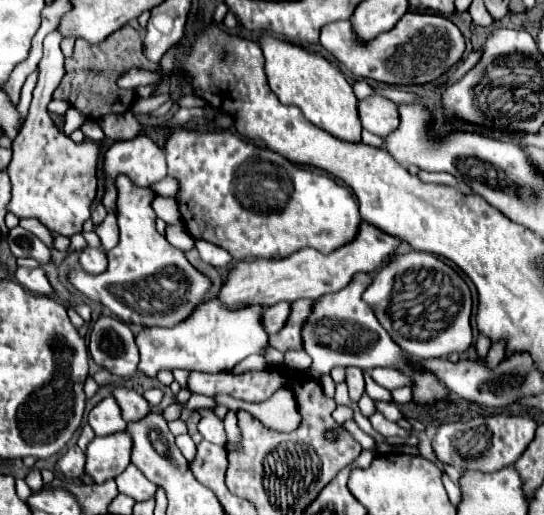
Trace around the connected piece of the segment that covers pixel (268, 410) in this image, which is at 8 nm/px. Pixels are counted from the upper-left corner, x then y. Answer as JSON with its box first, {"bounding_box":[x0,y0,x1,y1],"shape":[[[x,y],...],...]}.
{"bounding_box":[215,389,301,431],"shape":[[[281,389],[279,393],[273,393],[273,397],[269,397],[263,403],[237,401],[227,395],[217,395],[215,399],[217,399],[217,403],[227,405],[233,411],[243,409],[243,411],[251,413],[255,419],[259,419],[261,423],[265,423],[267,427],[277,429],[277,431],[291,431],[291,429],[297,429],[297,425],[301,423],[301,415],[293,403],[293,391],[289,391],[289,389]]]}

